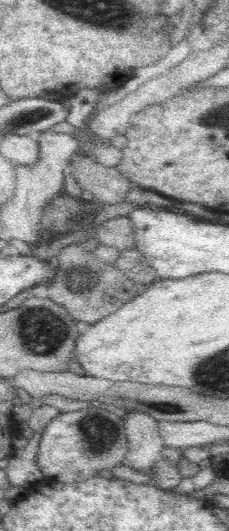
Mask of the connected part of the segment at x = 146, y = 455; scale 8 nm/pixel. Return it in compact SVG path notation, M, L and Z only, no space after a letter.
M129 410L124 418L124 427L128 452L123 465L136 471L147 471L166 446L158 431L158 421L150 414Z

